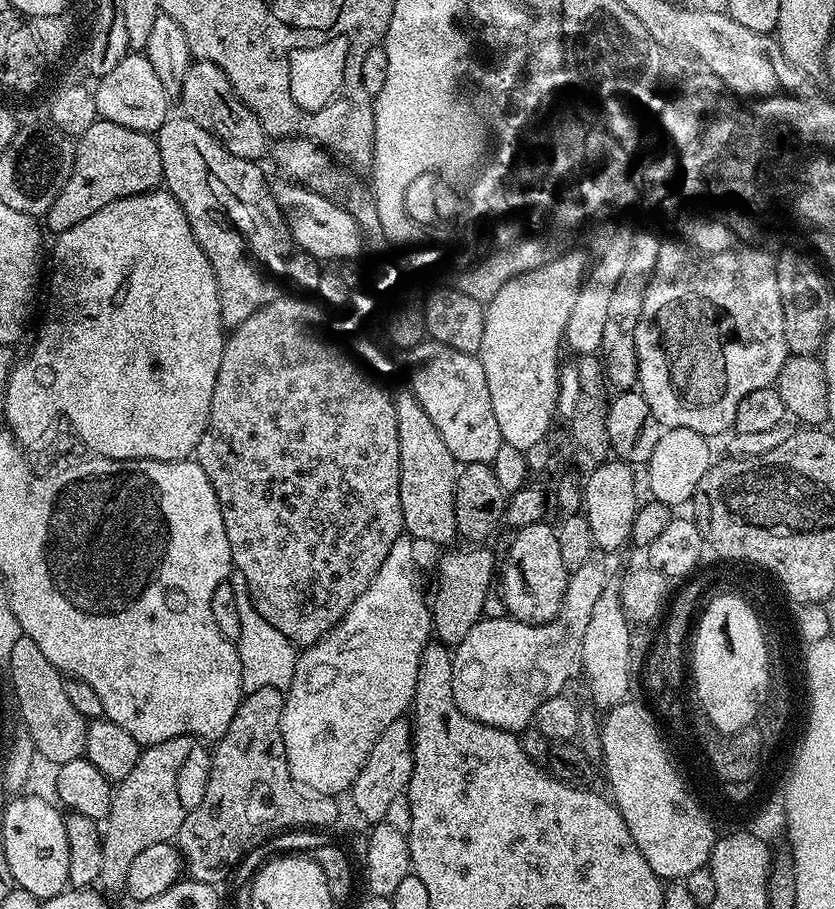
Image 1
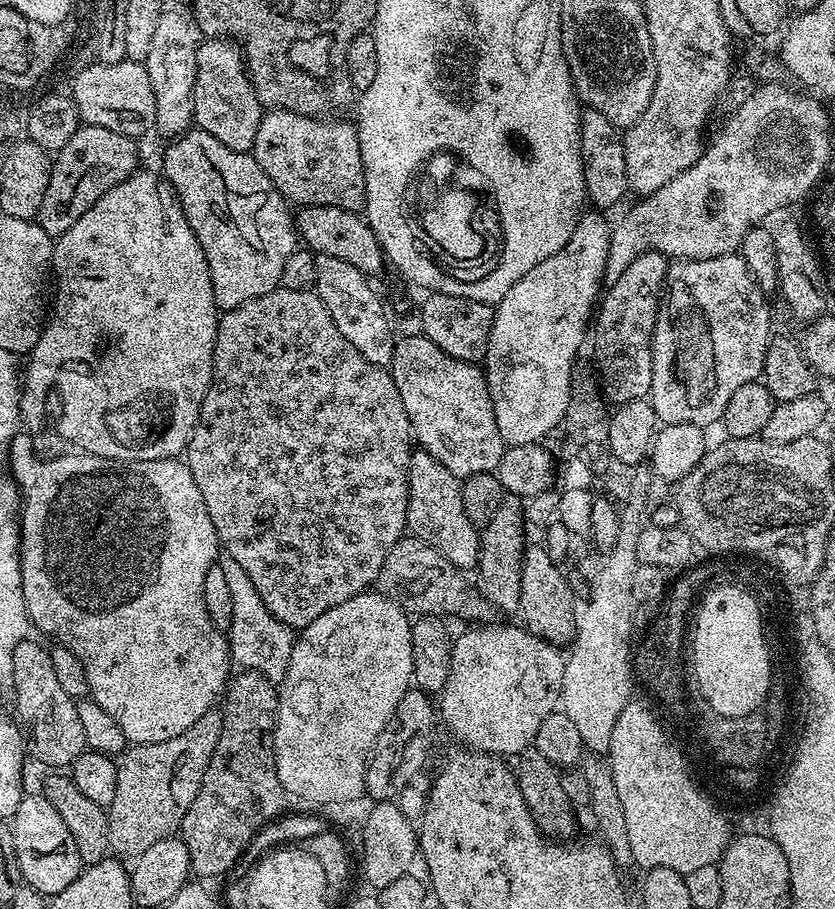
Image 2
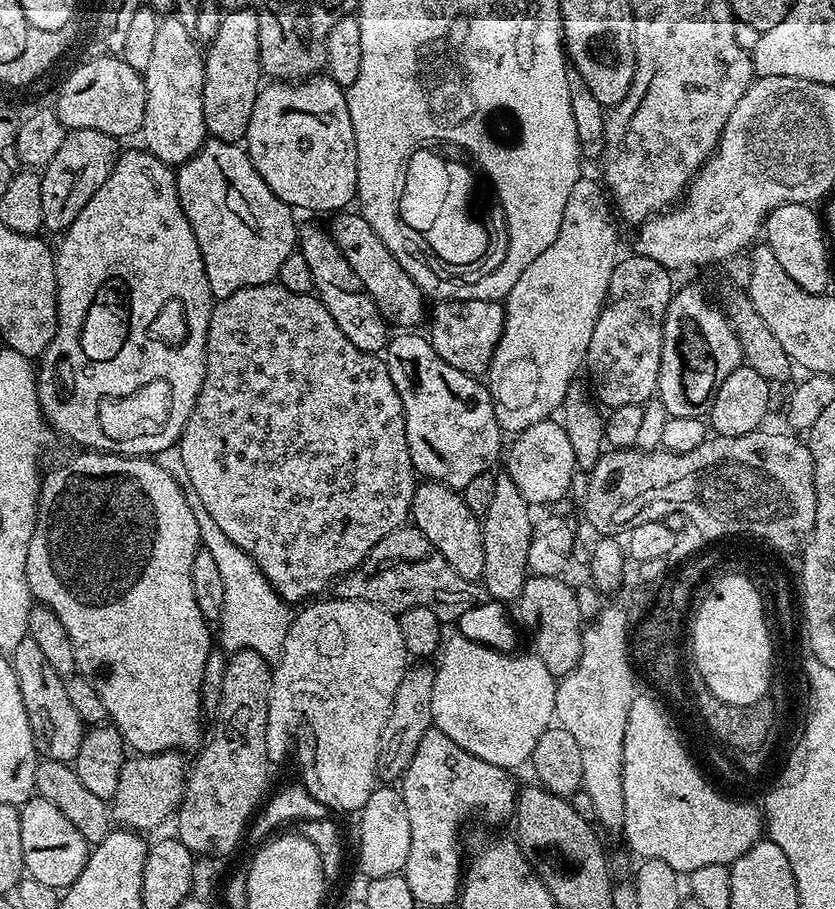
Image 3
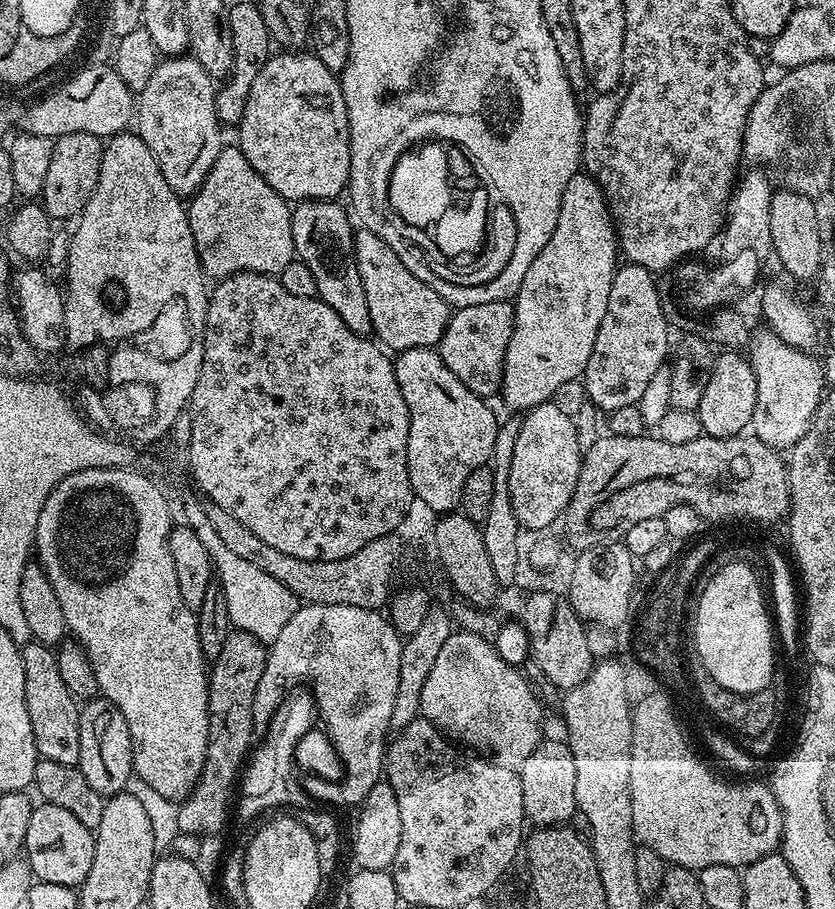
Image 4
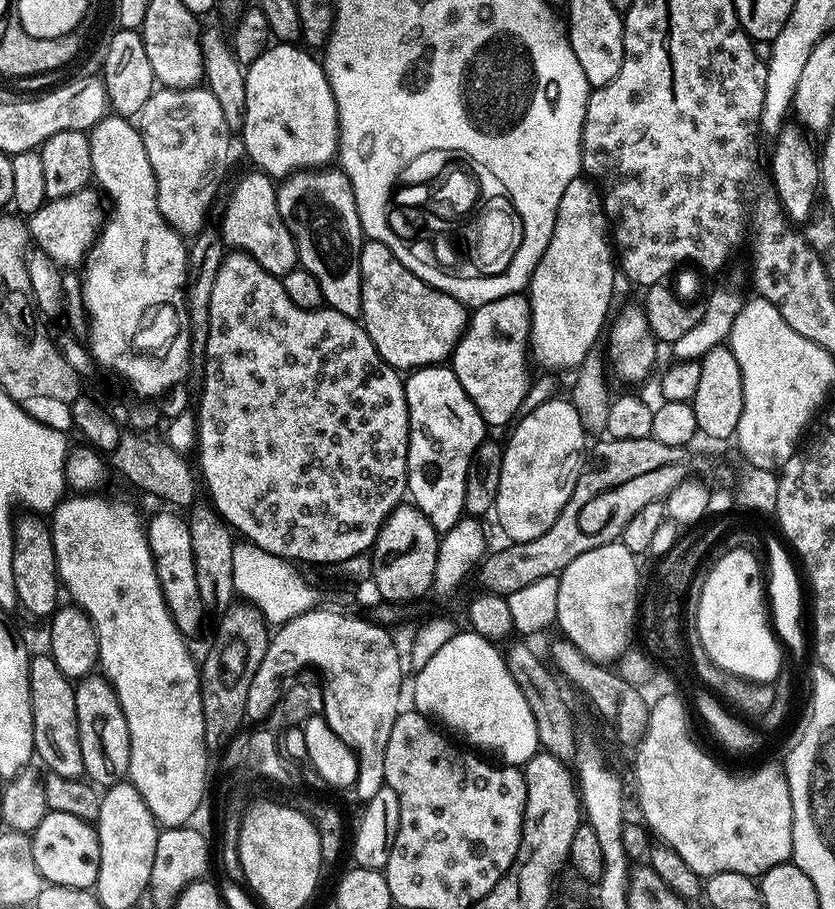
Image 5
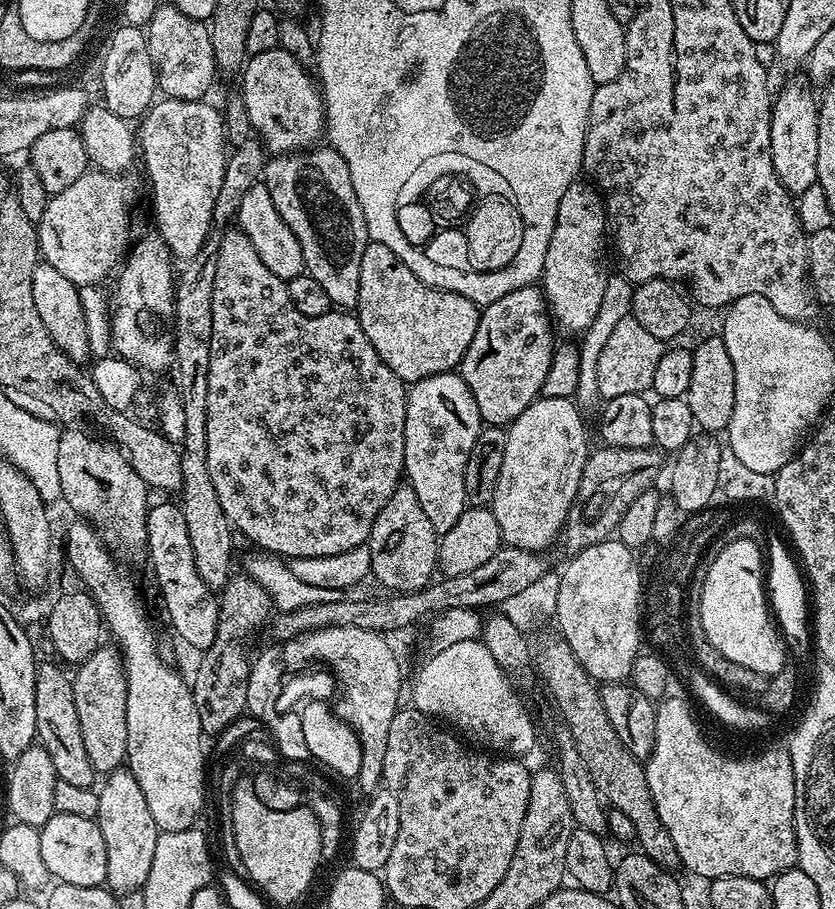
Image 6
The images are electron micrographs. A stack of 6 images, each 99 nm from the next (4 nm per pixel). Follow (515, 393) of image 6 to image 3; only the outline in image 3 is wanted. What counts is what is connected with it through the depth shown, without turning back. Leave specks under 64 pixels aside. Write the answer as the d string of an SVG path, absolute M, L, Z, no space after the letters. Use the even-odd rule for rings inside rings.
M445 300L430 312L426 335L442 362L450 362L454 370L480 378L487 373L494 350L504 333L506 308L499 300Z

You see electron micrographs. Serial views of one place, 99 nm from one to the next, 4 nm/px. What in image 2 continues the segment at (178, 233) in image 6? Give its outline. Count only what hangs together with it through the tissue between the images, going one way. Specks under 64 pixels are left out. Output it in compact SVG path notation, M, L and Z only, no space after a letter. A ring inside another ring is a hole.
M166 10L158 21L158 30L154 34L154 43L150 45L150 54L142 61L150 74L150 86L154 86L156 99L155 131L167 138L184 135L193 127L194 121L194 78L198 70L196 50L198 47L198 29L187 15Z

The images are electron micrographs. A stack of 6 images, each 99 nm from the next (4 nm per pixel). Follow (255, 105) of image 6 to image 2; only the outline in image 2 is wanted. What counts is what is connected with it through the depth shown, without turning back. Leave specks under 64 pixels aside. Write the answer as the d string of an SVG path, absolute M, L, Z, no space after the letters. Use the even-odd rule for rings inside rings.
M281 108L265 111L250 154L285 200L293 205L310 208L338 206L342 210L363 213L366 178L356 125L340 119L344 118L325 122L314 116L294 114Z

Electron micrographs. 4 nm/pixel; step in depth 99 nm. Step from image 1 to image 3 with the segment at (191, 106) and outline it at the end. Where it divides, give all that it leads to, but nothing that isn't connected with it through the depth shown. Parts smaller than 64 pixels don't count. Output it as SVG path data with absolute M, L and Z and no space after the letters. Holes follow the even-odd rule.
M232 8L220 18L220 25L204 52L202 114L208 136L227 144L240 144L247 137L250 114L262 87L258 14L253 8Z

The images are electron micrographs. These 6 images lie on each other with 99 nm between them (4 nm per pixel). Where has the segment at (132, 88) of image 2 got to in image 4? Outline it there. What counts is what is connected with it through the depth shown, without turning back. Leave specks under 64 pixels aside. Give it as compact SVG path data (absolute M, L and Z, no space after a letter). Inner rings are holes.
M99 66L77 71L75 75L55 89L52 99L36 108L26 120L27 131L39 136L65 136L66 134L94 134L101 138L123 132L134 120L134 94L118 78L115 67Z

